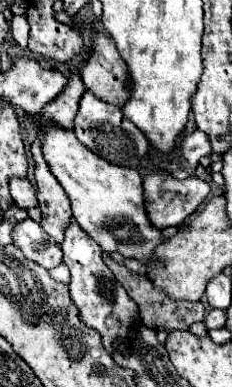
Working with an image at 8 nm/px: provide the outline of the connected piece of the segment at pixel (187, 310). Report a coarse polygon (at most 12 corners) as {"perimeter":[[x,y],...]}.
{"perimeter":[[109,253],[103,261],[141,321],[155,331],[187,331],[205,319],[203,303],[173,303],[141,273]]}

